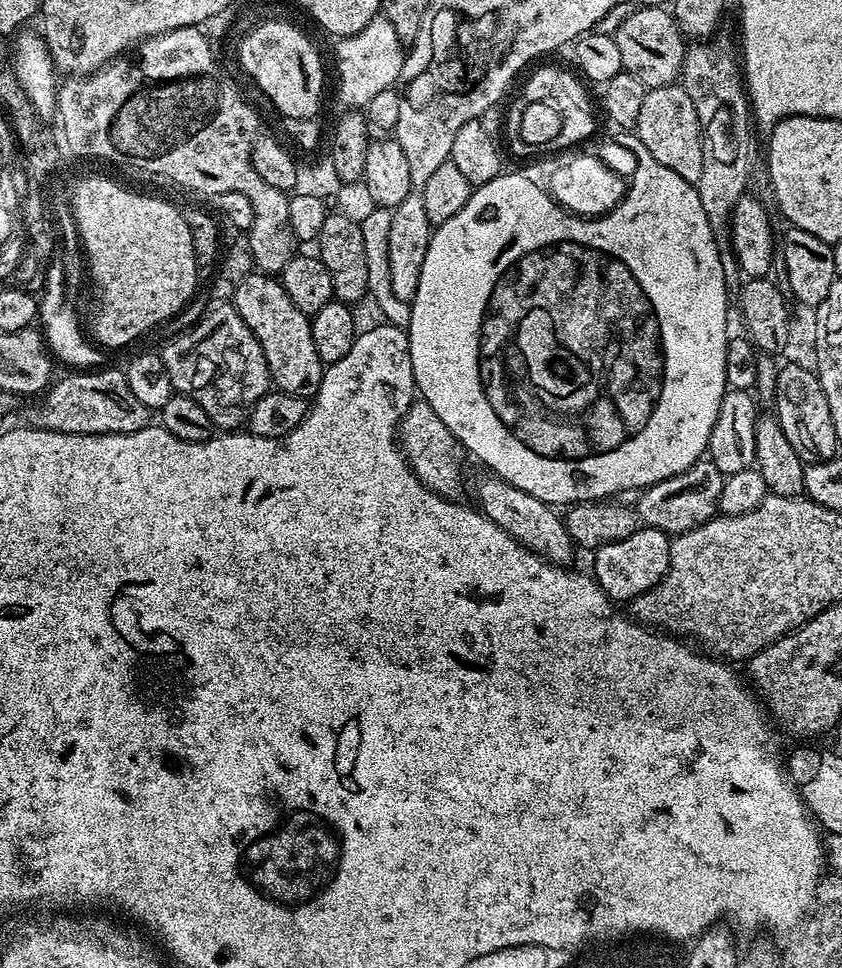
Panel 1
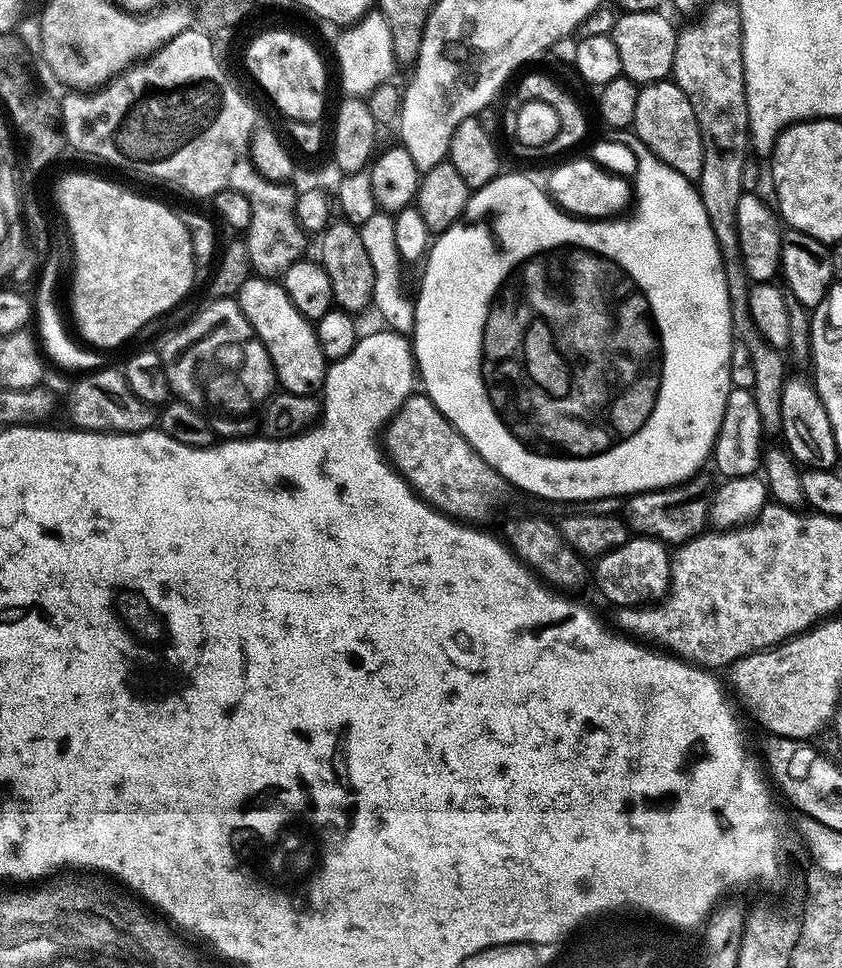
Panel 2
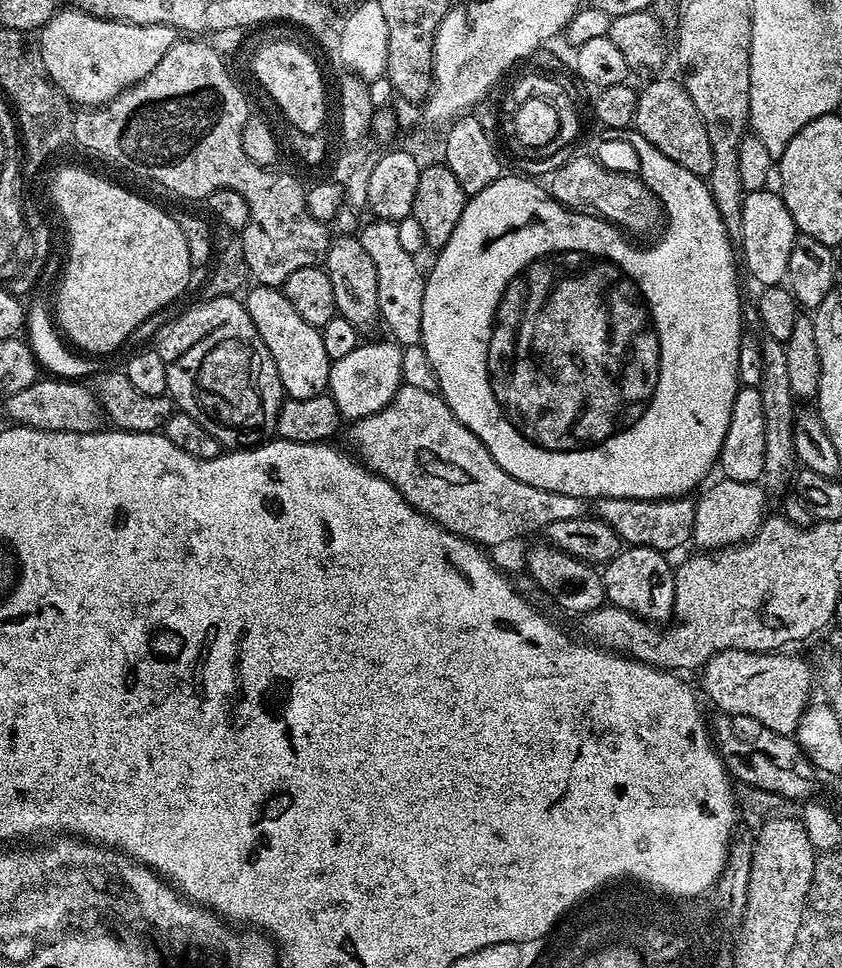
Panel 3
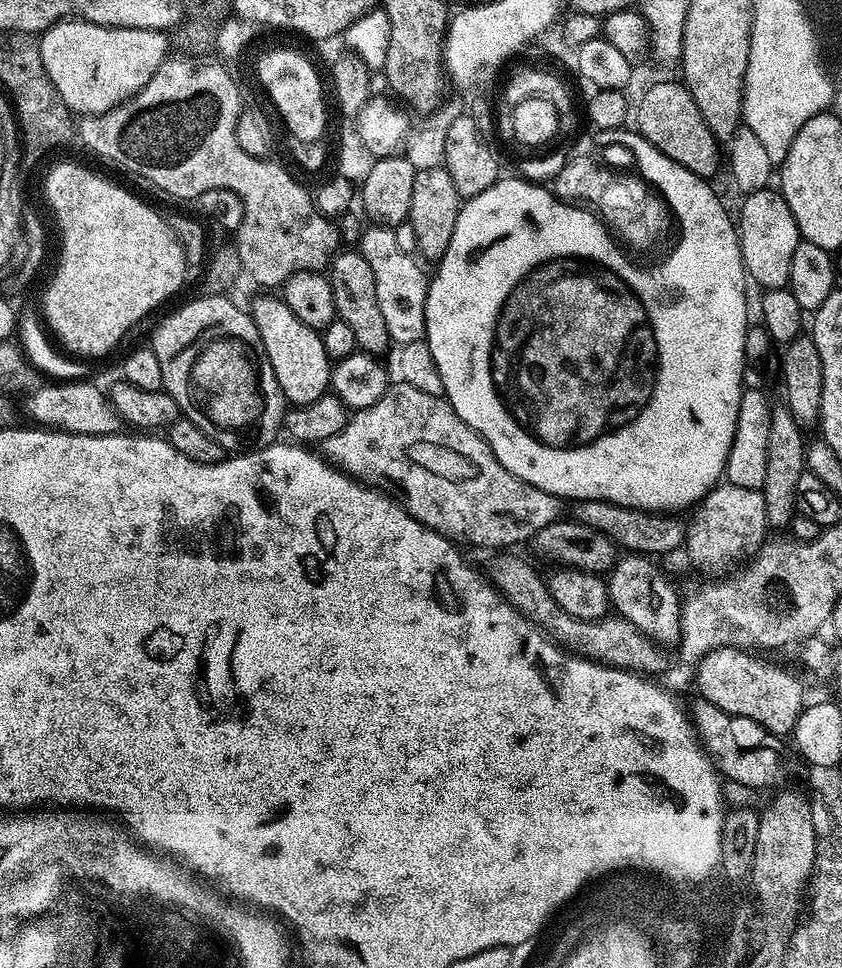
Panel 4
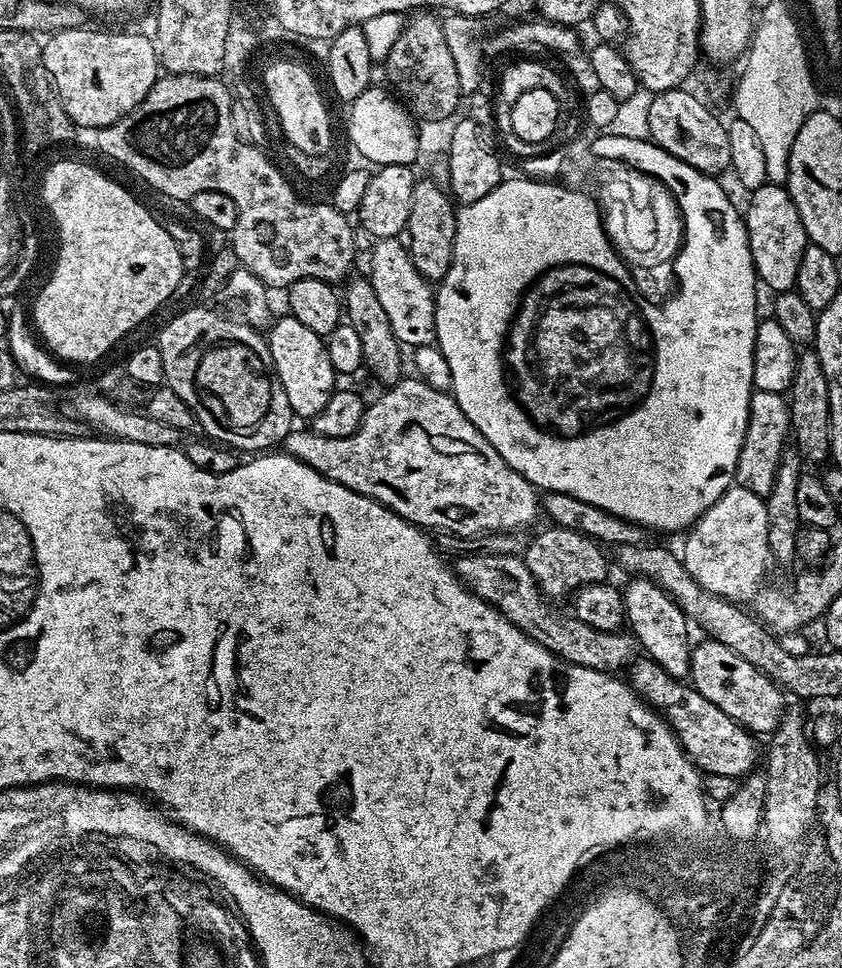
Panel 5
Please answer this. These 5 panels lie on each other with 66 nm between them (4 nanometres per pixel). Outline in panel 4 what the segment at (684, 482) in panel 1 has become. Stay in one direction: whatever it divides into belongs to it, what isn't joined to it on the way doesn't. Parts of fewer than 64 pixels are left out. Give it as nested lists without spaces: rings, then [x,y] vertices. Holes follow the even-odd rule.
[[[586,500],[571,505],[571,515],[578,522],[586,526],[594,526],[594,530],[604,532],[606,538],[616,543],[617,549],[628,554],[639,554],[649,558],[660,558],[663,552],[672,554],[676,548],[685,543],[686,528],[683,523],[679,524],[677,517],[672,514],[661,514],[659,512],[643,512],[637,508],[627,508],[611,504],[605,500]]]

